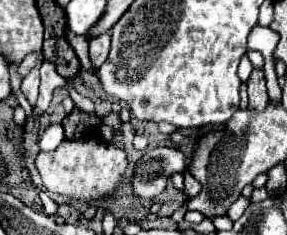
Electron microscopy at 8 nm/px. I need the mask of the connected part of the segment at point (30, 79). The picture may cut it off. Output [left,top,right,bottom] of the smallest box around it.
[22,67,40,107]

